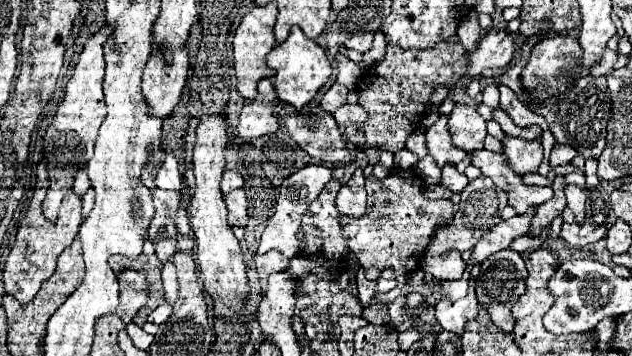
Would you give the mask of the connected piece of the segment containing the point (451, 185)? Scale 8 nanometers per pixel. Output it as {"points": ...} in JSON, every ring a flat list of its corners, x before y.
{"points":[[445,166,443,170,441,170,443,174,441,174,441,186,445,186,447,190,451,190,451,192,463,192,463,188,467,186,467,176,465,174,459,174,457,170,455,170,455,166]]}

